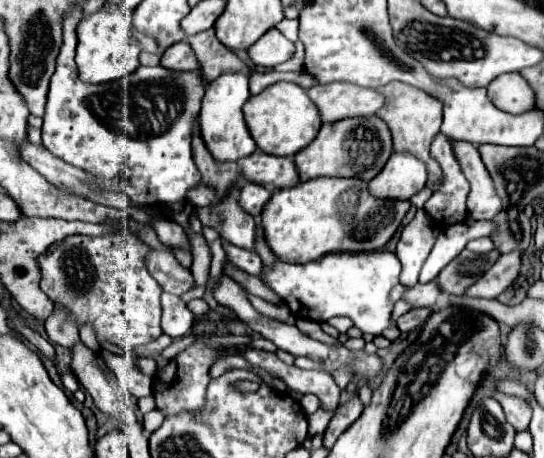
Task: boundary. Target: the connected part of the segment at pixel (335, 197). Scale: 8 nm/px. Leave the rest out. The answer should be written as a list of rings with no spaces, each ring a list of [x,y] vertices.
[[[317,177],[291,189],[273,191],[261,213],[261,229],[269,249],[289,263],[305,263],[337,251],[377,251],[401,225],[409,201],[387,201],[369,195],[361,179]]]

